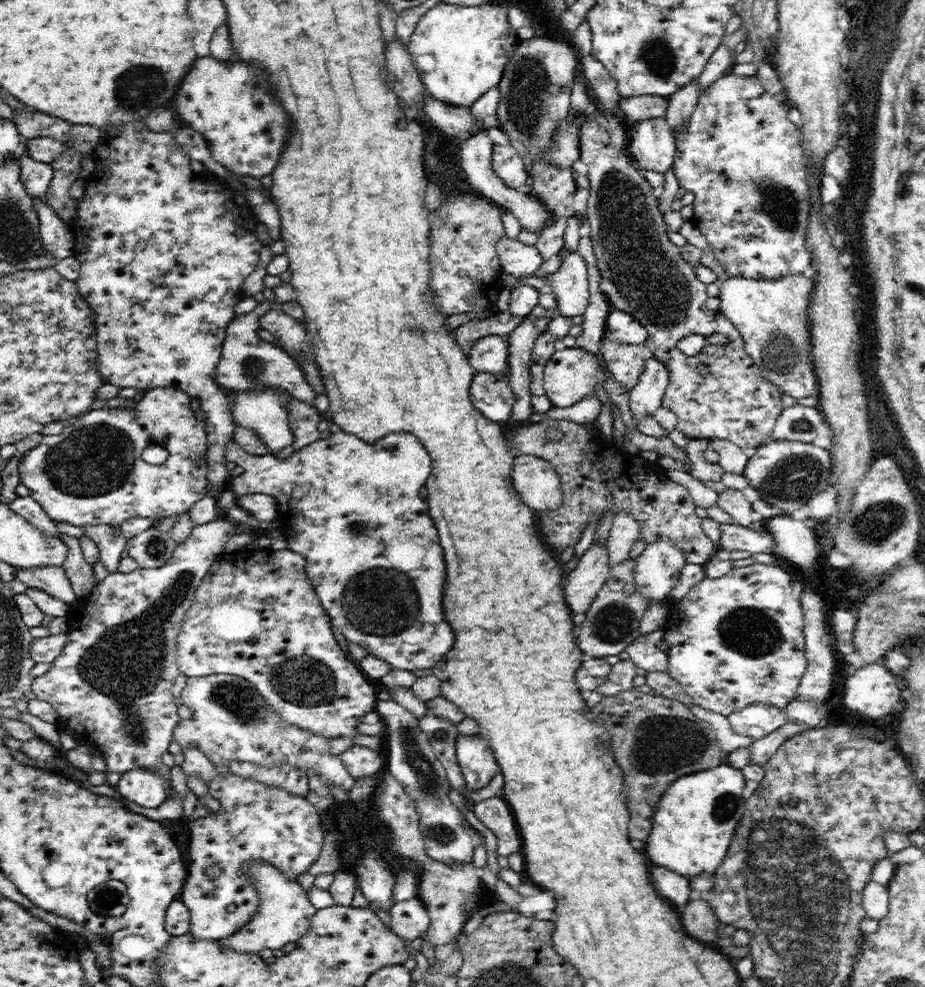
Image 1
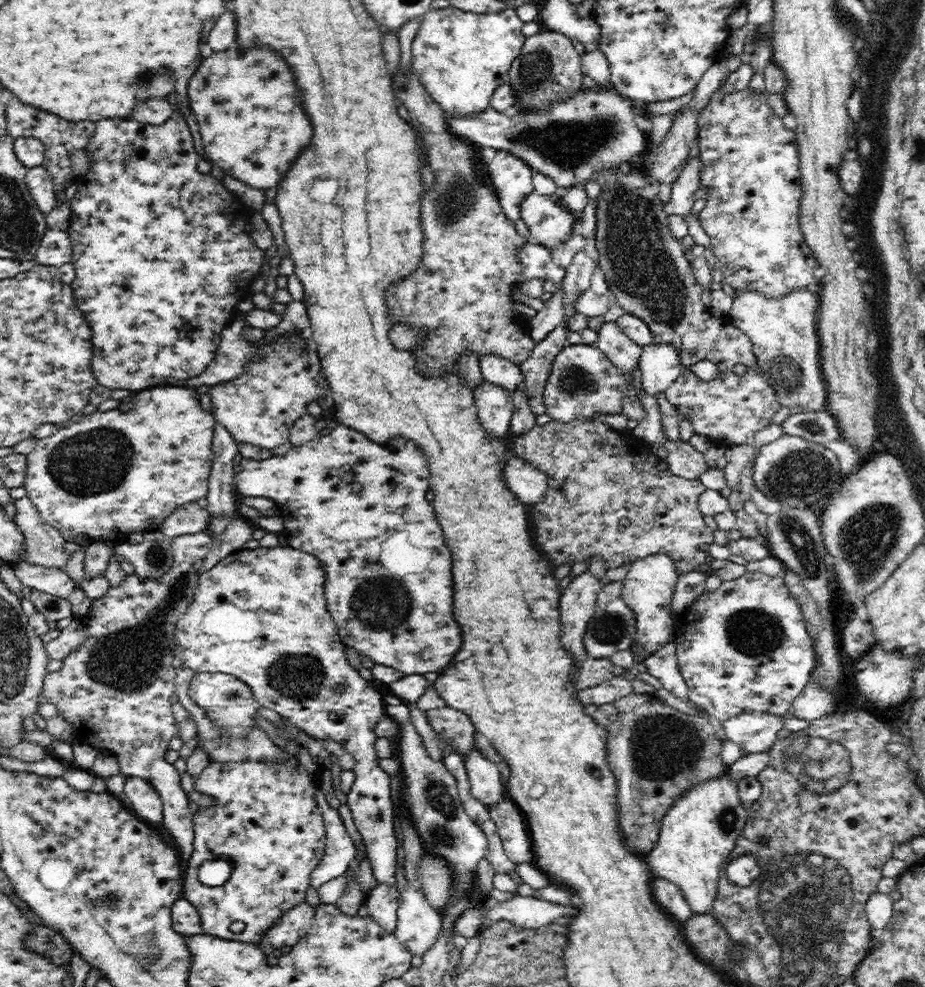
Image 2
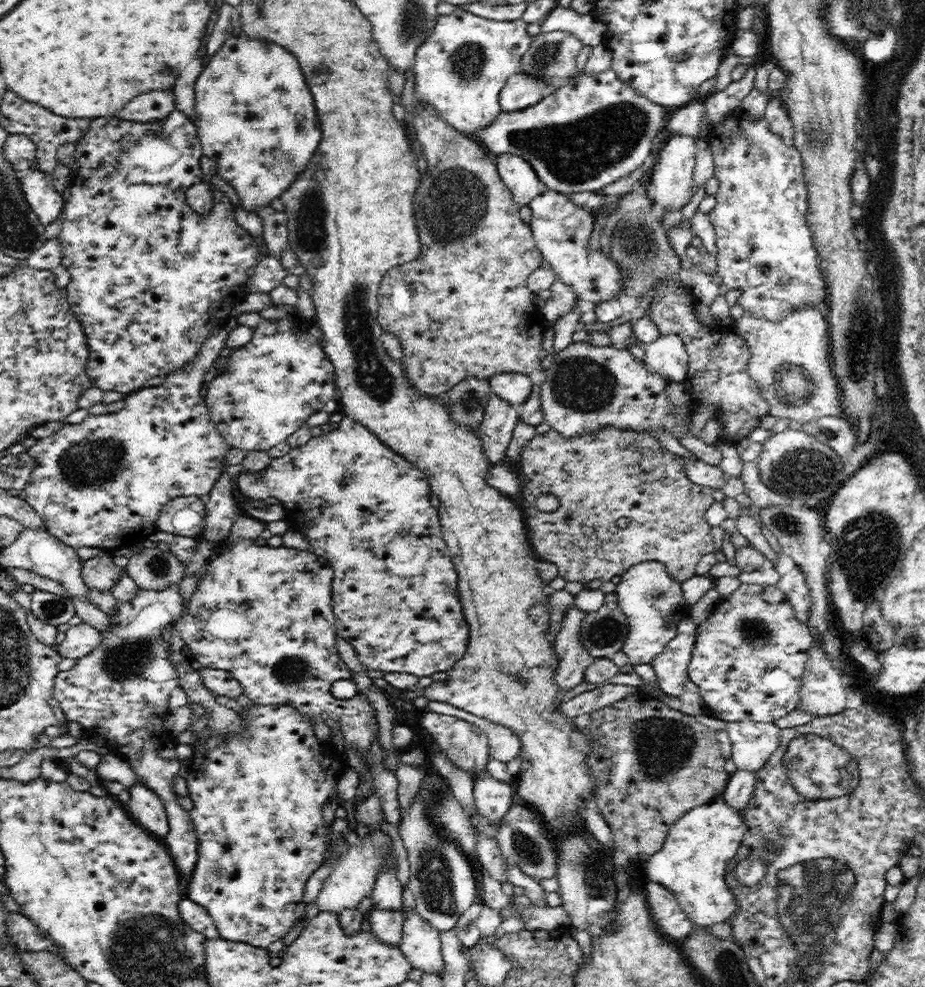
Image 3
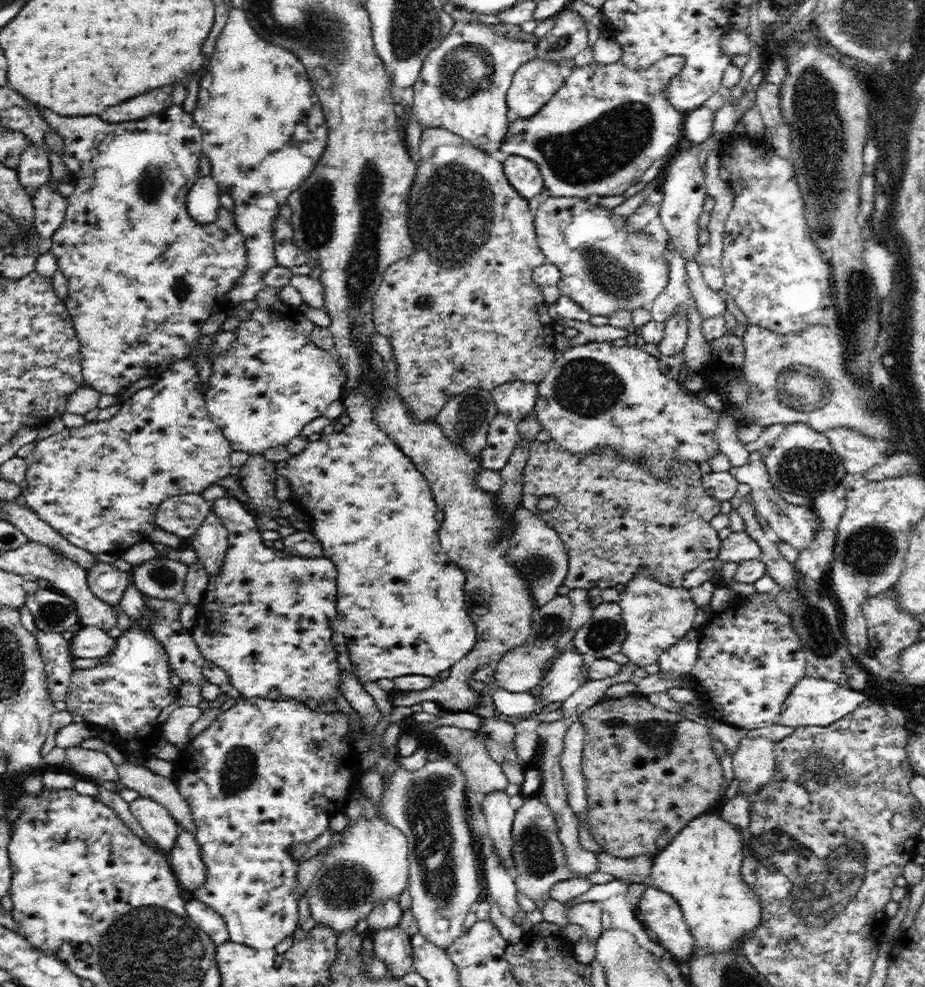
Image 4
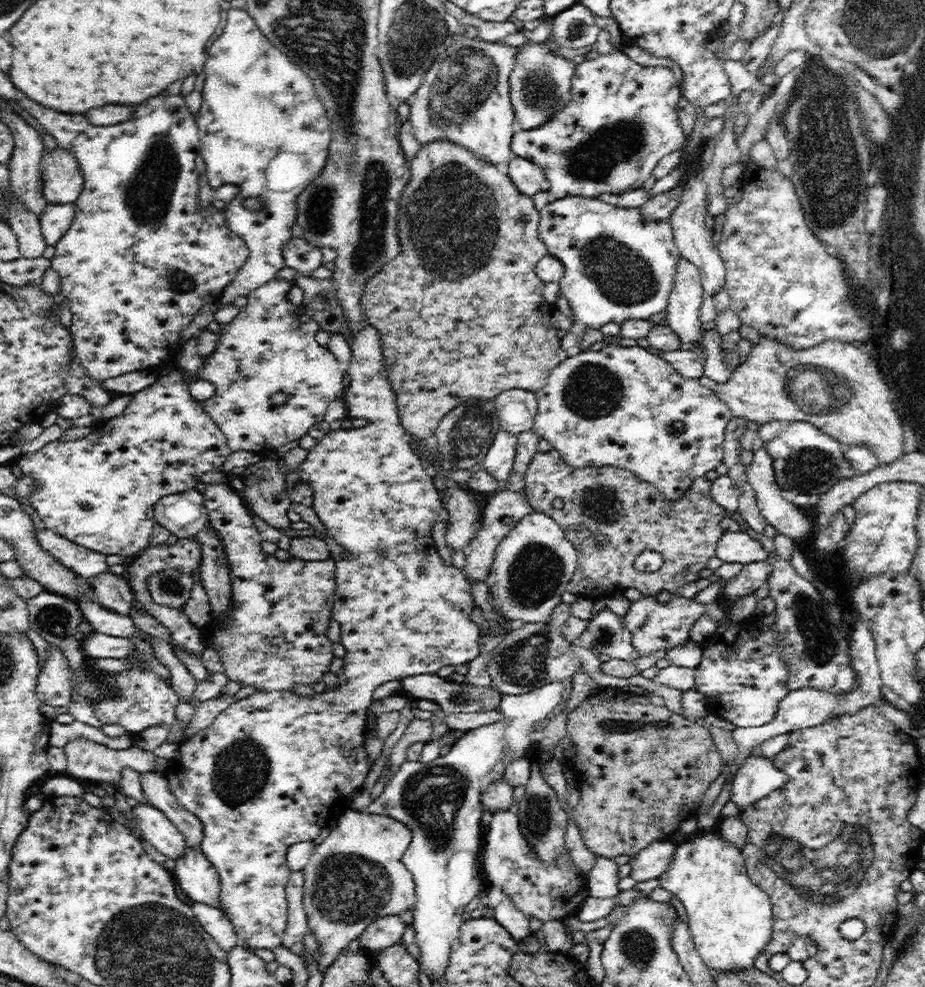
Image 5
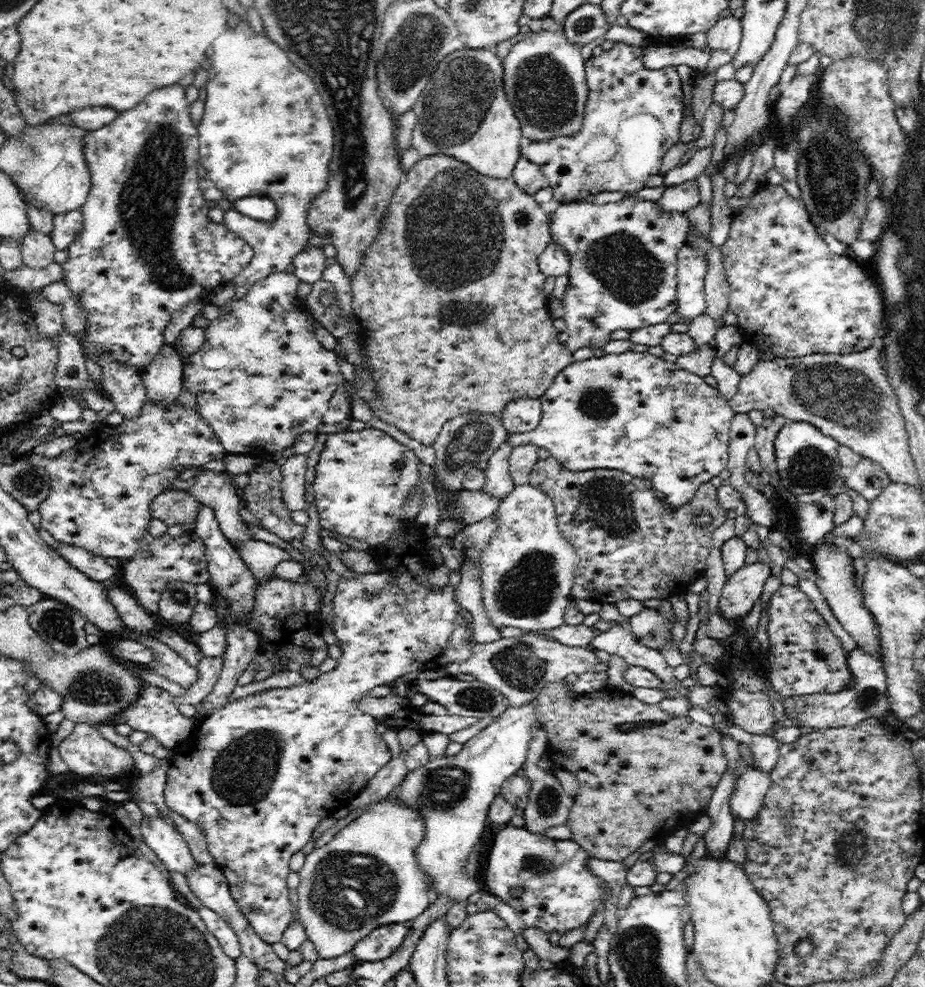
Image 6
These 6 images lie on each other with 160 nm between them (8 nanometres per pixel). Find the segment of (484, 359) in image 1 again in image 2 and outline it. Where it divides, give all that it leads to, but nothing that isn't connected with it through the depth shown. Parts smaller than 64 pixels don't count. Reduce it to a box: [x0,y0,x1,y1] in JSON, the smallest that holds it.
[481,357,524,395]

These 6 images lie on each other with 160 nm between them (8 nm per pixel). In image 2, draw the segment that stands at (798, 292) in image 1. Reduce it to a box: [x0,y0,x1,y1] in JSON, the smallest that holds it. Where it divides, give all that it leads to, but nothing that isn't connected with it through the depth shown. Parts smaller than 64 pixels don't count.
[728,289,828,413]

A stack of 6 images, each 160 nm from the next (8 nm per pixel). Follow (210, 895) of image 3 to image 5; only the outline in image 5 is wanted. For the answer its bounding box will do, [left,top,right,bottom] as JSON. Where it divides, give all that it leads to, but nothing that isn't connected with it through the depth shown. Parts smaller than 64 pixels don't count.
[162,323,481,949]

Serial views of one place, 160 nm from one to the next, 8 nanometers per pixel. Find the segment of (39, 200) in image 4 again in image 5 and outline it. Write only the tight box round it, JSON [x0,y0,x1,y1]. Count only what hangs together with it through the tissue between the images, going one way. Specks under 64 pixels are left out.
[39,204,76,247]

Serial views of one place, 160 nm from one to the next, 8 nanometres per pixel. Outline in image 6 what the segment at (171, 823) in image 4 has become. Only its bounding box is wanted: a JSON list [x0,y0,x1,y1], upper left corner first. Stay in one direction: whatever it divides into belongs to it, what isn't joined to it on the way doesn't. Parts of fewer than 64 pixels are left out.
[140,818,199,879]

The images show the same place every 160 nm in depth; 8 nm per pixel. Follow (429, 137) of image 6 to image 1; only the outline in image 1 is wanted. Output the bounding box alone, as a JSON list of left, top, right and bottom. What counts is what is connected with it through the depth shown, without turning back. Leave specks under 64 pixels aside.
[406,1,521,108]

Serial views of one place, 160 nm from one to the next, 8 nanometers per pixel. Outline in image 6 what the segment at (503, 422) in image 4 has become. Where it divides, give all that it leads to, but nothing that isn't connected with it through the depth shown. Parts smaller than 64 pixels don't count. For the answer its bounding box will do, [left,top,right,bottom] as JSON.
[479,444,516,502]

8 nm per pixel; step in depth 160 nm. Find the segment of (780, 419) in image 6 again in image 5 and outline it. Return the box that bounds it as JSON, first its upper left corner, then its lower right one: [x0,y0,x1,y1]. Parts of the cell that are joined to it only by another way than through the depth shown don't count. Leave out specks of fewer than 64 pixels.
[748,445,816,540]

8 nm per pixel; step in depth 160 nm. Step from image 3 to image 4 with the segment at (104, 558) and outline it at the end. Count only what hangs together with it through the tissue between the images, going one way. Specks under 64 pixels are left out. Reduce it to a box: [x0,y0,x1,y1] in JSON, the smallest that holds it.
[88,563,132,606]

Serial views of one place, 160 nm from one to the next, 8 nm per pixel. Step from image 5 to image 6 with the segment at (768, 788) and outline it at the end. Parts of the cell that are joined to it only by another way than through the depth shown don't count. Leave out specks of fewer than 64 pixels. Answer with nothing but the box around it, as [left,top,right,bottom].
[730,769,770,824]

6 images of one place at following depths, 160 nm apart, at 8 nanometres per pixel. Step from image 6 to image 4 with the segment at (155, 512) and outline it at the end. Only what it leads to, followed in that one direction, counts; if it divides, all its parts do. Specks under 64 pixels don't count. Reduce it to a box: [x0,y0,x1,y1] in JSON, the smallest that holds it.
[155,494,211,542]

